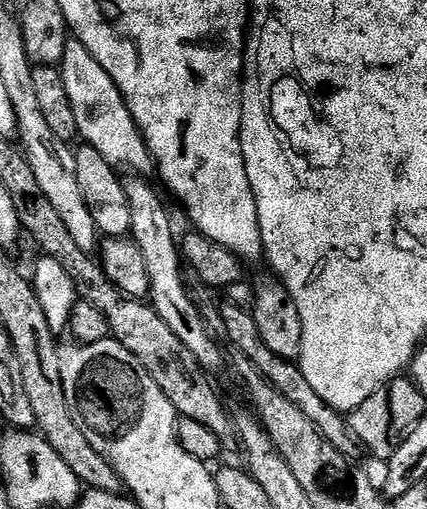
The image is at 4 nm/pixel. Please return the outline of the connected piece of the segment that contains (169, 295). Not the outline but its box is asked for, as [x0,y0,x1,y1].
[123,174,222,370]

